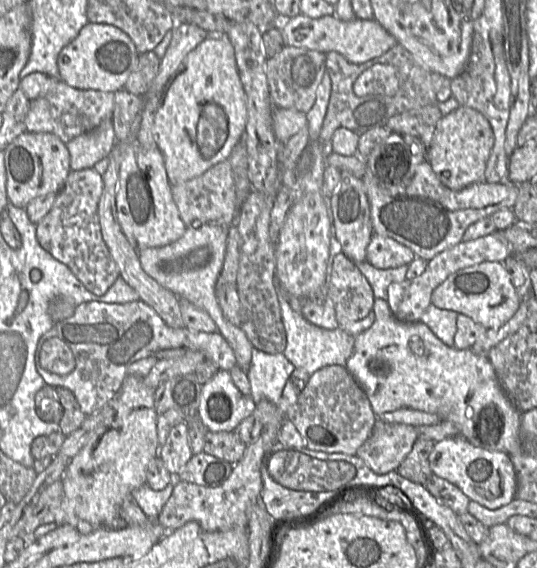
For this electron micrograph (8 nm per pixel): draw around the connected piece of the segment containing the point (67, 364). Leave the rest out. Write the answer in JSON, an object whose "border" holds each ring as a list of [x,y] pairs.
{"border":[[[51,337],[44,342],[38,360],[41,367],[57,375],[71,373],[76,364],[69,346],[57,337]]]}

